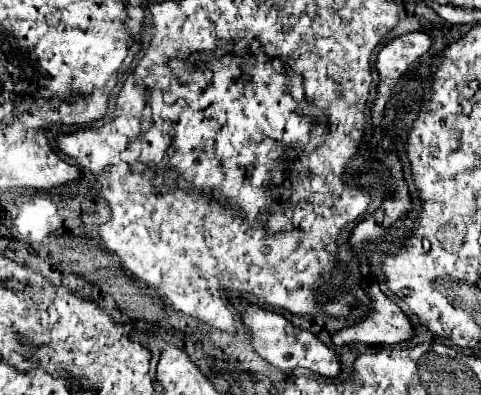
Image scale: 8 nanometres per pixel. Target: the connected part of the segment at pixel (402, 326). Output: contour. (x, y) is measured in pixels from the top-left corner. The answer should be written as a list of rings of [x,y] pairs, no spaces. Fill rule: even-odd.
[[[379,284],[365,288],[371,296],[371,312],[365,320],[355,326],[343,328],[333,334],[335,346],[347,346],[355,342],[363,344],[399,344],[407,342],[415,336],[413,324],[405,316],[405,312],[391,302],[379,288]]]

